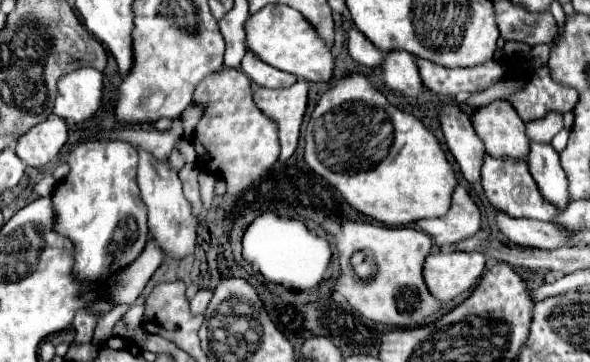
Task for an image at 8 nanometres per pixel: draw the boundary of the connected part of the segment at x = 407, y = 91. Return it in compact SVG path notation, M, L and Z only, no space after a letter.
M392 51L390 55L386 55L382 69L384 69L384 81L394 93L418 97L424 91L416 59L410 53Z

